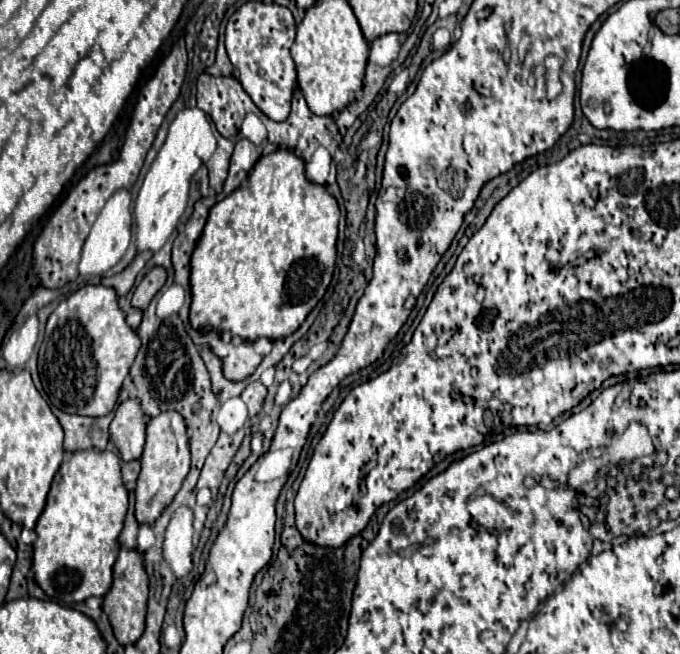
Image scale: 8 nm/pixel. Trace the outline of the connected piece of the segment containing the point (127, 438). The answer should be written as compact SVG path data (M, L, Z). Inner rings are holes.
M128 398L120 402L114 420L110 422L110 442L116 446L118 456L124 462L138 460L144 450L144 428L148 418L140 412L140 402Z

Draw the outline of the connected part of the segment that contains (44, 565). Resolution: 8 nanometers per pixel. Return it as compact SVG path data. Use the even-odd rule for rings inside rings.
M80 450L62 462L58 468L52 488L46 498L46 506L34 526L36 540L32 544L32 570L36 584L44 594L58 604L84 602L90 596L104 596L112 586L112 560L116 560L118 534L128 510L128 490L120 480L120 458L116 452L98 452L98 450Z

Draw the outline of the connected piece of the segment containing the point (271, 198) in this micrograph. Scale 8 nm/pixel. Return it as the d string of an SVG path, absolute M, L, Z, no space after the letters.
M276 150L262 156L246 186L216 202L204 224L190 258L190 326L196 330L230 332L242 340L280 340L298 330L308 312L322 300L330 286L336 262L340 210L334 196L304 176L304 160L292 150Z

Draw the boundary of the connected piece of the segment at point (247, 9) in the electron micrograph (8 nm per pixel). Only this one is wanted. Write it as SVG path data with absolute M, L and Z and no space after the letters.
M246 2L226 24L226 52L238 68L240 84L252 102L274 122L284 122L290 112L290 98L296 84L296 66L290 56L296 24L288 8L272 2Z

